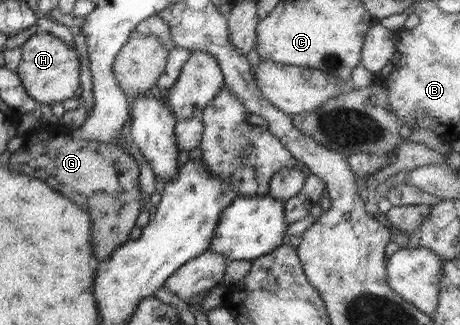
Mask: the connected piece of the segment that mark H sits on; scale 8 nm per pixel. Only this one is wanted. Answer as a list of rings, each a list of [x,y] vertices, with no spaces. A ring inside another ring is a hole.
[[[38,30],[21,46],[22,59],[16,72],[26,93],[39,104],[54,105],[81,96],[80,59],[76,48],[46,31]]]

